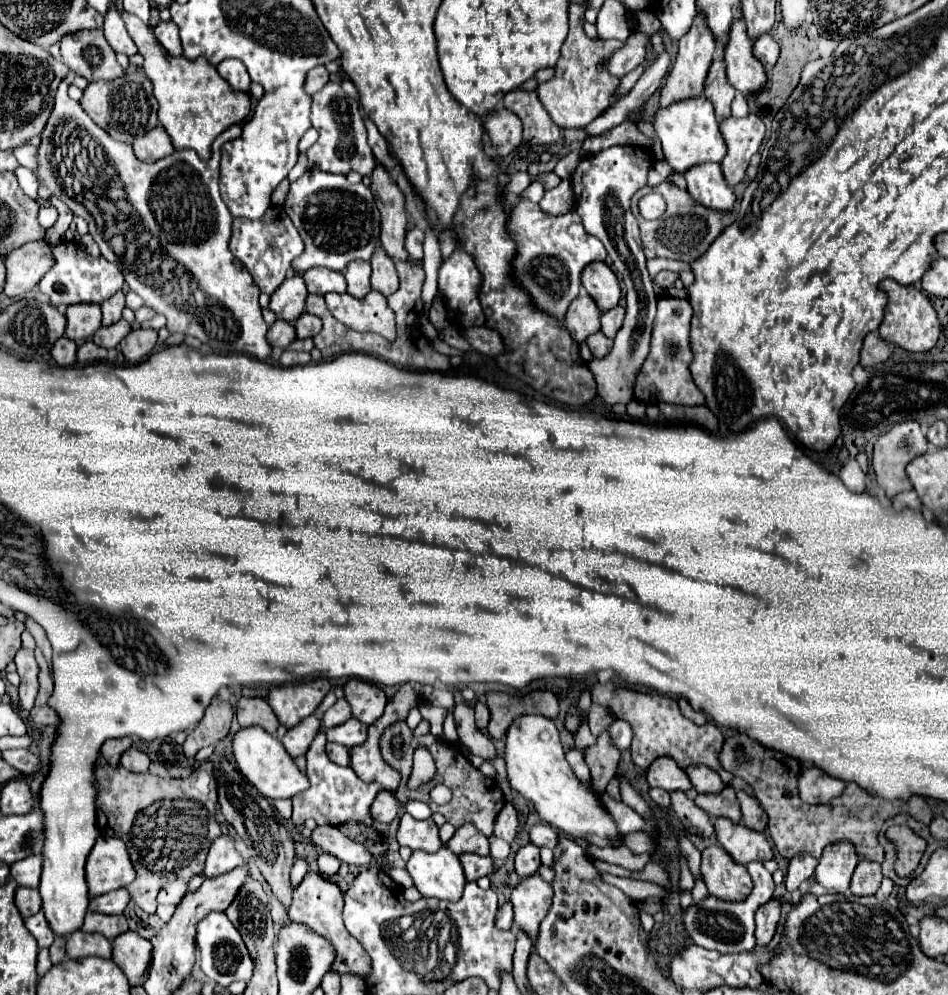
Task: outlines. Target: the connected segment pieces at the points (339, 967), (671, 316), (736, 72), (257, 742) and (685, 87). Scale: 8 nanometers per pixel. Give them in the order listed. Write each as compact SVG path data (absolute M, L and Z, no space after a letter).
M308 871L306 877L302 879L302 883L294 889L294 901L292 907L288 911L290 921L294 923L302 923L306 927L310 927L316 935L328 939L336 951L336 959L332 963L332 971L344 975L344 973L354 973L360 977L368 977L368 973L372 971L372 959L370 955L364 951L364 947L346 931L344 923L342 923L342 907L344 907L344 893L340 891L340 887L336 883L332 883L330 879L324 879L318 871Z
M662 295L658 299L658 313L654 319L652 341L648 359L640 367L640 375L636 375L634 397L642 403L678 403L678 405L702 405L704 395L696 387L690 375L692 363L692 347L690 347L690 319L692 307L688 299L674 299Z
M738 19L730 29L724 61L728 83L742 95L754 95L766 85L764 67L752 55L752 39L746 35L746 25L742 19Z
M246 727L234 735L234 759L242 775L268 799L290 799L310 787L308 777L296 767L284 745L262 727Z
M698 15L688 31L688 35L684 35L680 39L680 49L674 61L672 71L666 77L664 87L660 89L660 107L668 107L670 103L682 101L682 99L690 99L690 97L700 97L702 89L704 89L704 79L708 73L708 67L712 63L712 55L716 49L716 41L714 35L708 31L708 25L704 23L704 17Z

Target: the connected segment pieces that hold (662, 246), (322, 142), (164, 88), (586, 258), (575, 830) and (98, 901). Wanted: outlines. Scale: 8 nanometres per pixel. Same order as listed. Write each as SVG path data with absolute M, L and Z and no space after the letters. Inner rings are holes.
M658 183L656 187L646 185L644 189L636 191L636 195L632 197L632 213L638 219L640 231L642 231L642 245L644 245L644 255L650 257L666 257L666 259L680 259L686 263L696 261L710 245L712 241L730 225L734 223L734 213L720 213L708 207L698 205L688 191L678 189L674 183ZM650 191L658 191L662 193L664 201L666 201L666 211L656 219L656 221L646 221L640 217L638 213L638 199L644 197Z
M326 83L324 89L320 89L316 95L312 95L312 127L320 133L318 141L306 151L310 167L318 167L322 171L330 173L350 173L356 171L360 175L372 175L376 167L374 153L366 139L366 127L362 121L362 115L358 111L356 99L348 97L340 83Z
M122 11L122 19L138 53L144 55L144 73L154 83L154 97L158 99L158 119L168 131L174 149L194 149L200 159L210 157L212 141L230 125L242 123L250 113L250 95L232 89L204 57L190 61L186 57L172 57L160 47L148 23Z
M522 199L510 213L508 233L516 243L512 279L528 291L532 305L552 315L560 327L564 327L564 315L568 305L580 293L580 273L592 261L604 261L606 249L600 239L584 231L580 215L568 211L564 215L546 215L536 203Z
M540 715L518 717L510 725L504 743L506 743L504 761L508 769L508 783L512 789L516 789L528 801L532 801L536 813L544 823L562 831L562 835L582 839L588 845L596 847L622 845L622 835L616 829L616 821L600 801L600 793L596 793L590 781L588 783L580 781L574 775L570 763L564 759L562 741L552 719Z
M116 889L116 891L110 891L110 893L104 893L104 895L98 895L98 897L92 897L90 899L90 905L88 905L88 911L96 911L96 913L124 913L126 905L130 901L130 895L126 889Z

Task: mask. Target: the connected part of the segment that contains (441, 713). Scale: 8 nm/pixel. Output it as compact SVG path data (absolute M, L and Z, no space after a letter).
M422 701L418 709L420 709L422 717L430 723L430 735L434 735L434 737L438 737L438 739L442 739L442 741L448 741L448 739L444 737L444 731L442 731L442 723L444 723L444 719L446 719L446 709L434 707L430 701Z

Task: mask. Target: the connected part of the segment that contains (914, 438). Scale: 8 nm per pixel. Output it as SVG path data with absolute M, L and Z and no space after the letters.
M918 421L898 423L896 427L892 427L886 435L882 435L882 437L876 441L876 445L874 445L874 455L872 455L872 467L874 467L874 471L876 471L876 481L878 481L878 485L886 491L888 497L894 497L894 495L898 495L898 493L902 493L902 491L912 489L912 483L910 483L908 475L906 475L906 465L908 465L912 459L924 455L924 453L926 453L926 445L928 445L928 441L926 441L926 437L924 437L924 433L922 433Z

